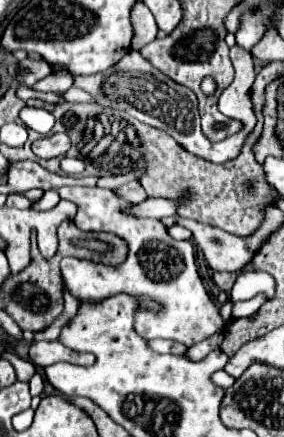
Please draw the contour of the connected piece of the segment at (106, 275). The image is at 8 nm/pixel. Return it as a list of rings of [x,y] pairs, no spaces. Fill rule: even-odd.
[[[62,186],[58,188],[60,198],[72,200],[78,206],[78,214],[74,218],[76,226],[80,230],[88,232],[114,232],[122,236],[128,242],[128,258],[124,264],[112,268],[104,264],[94,264],[90,260],[80,258],[64,258],[62,278],[68,292],[78,302],[102,302],[108,296],[114,296],[118,292],[136,296],[136,298],[150,298],[158,302],[162,308],[158,312],[150,312],[144,308],[138,308],[134,314],[134,330],[144,338],[170,338],[184,346],[194,346],[202,342],[204,338],[218,334],[224,328],[224,320],[220,318],[218,306],[208,296],[196,262],[194,262],[194,246],[188,240],[174,240],[168,234],[168,228],[154,218],[136,218],[126,214],[124,210],[130,208],[130,204],[120,198],[114,190],[104,188],[84,188],[84,186]]]

